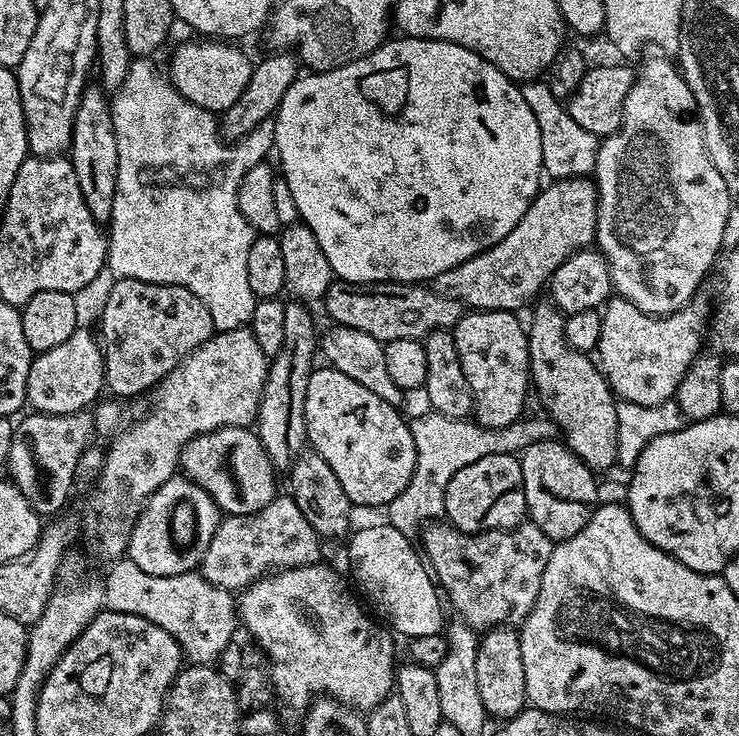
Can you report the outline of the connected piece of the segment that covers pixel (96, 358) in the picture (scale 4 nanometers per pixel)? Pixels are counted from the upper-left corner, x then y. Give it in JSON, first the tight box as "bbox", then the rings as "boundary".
{"bbox":[26,326,106,414],"boundary":[[[77,326],[74,334],[70,334],[70,338],[62,342],[62,346],[54,346],[54,350],[46,350],[33,359],[26,390],[27,403],[33,404],[31,407],[35,411],[45,414],[74,414],[97,403],[96,395],[100,391],[103,393],[106,388],[104,350],[101,341],[93,333],[92,336],[84,326]]]}

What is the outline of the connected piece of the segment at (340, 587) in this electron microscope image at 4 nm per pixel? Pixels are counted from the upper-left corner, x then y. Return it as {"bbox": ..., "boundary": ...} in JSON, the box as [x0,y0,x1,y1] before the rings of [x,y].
{"bbox":[238,562,398,714],"boundary":[[[317,562],[265,574],[239,593],[238,620],[243,631],[245,628],[256,639],[253,640],[255,647],[262,651],[270,665],[271,691],[276,700],[280,699],[297,714],[307,712],[308,705],[317,698],[336,700],[367,714],[393,695],[398,671],[393,633],[387,627],[379,628],[364,613],[365,605],[345,580],[324,562]]]}

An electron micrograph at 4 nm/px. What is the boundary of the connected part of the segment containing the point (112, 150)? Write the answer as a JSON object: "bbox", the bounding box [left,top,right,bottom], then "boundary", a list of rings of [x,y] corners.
{"bbox":[70,86,118,226],"boundary":[[[89,86],[78,102],[72,131],[70,159],[74,174],[78,174],[78,186],[82,186],[82,198],[86,198],[86,210],[102,226],[112,219],[114,194],[118,178],[118,142],[114,138],[112,106],[103,88]]]}

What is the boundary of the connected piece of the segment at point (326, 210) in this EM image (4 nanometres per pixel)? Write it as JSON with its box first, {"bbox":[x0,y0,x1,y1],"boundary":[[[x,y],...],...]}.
{"bbox":[274,36,542,284],"boundary":[[[418,36],[399,39],[389,39],[370,54],[351,60],[340,68],[332,68],[328,72],[309,71],[304,74],[308,76],[301,75],[290,90],[286,90],[286,98],[282,98],[274,117],[274,148],[277,153],[280,151],[279,171],[283,183],[290,186],[297,217],[314,234],[314,238],[318,238],[318,246],[322,246],[322,254],[326,254],[326,262],[330,262],[333,277],[345,284],[431,282],[438,274],[446,274],[446,270],[454,270],[454,266],[502,242],[502,238],[518,226],[522,214],[526,214],[542,187],[541,135],[538,121],[521,92],[521,85],[499,72],[490,61],[462,46],[451,44],[449,40],[422,40]]]}

